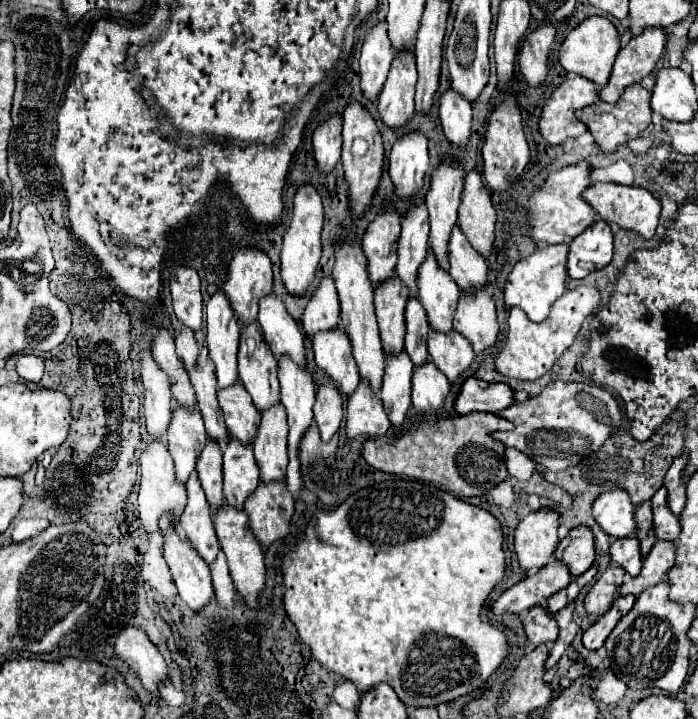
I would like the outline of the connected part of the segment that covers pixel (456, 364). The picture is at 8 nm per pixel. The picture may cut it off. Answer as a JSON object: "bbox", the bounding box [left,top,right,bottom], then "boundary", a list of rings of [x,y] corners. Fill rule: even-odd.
{"bbox":[427,331,475,383],"boundary":[[[431,331],[427,347],[429,347],[431,361],[447,375],[447,379],[451,383],[455,383],[461,377],[461,373],[471,367],[471,363],[475,359],[475,353],[473,353],[469,341],[457,331],[453,331],[449,335]]]}

